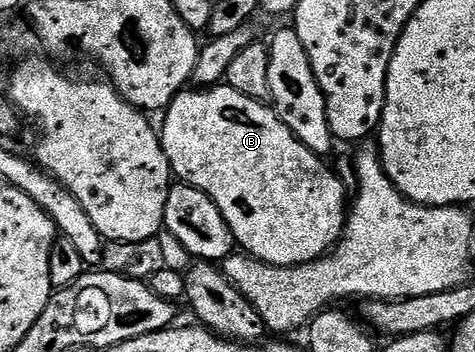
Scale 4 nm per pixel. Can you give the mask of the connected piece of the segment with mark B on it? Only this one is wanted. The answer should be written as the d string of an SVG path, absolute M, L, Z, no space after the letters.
M217 84L211 88L185 89L173 98L172 103L163 111L162 117L164 117L164 127L161 125L158 133L162 148L166 152L166 160L172 165L173 175L183 185L193 186L206 192L206 196L210 196L210 200L218 204L218 212L222 212L226 224L230 224L230 232L236 237L236 246L243 253L260 262L269 262L272 266L301 266L307 262L315 262L317 258L323 258L340 241L340 237L344 234L346 221L345 184L341 181L337 171L331 165L328 167L324 163L327 161L321 155L310 152L310 148L306 148L296 139L290 132L290 128L282 124L282 120L276 115L271 105L250 100L250 96L242 96L242 92L234 92L234 88L226 84Z

